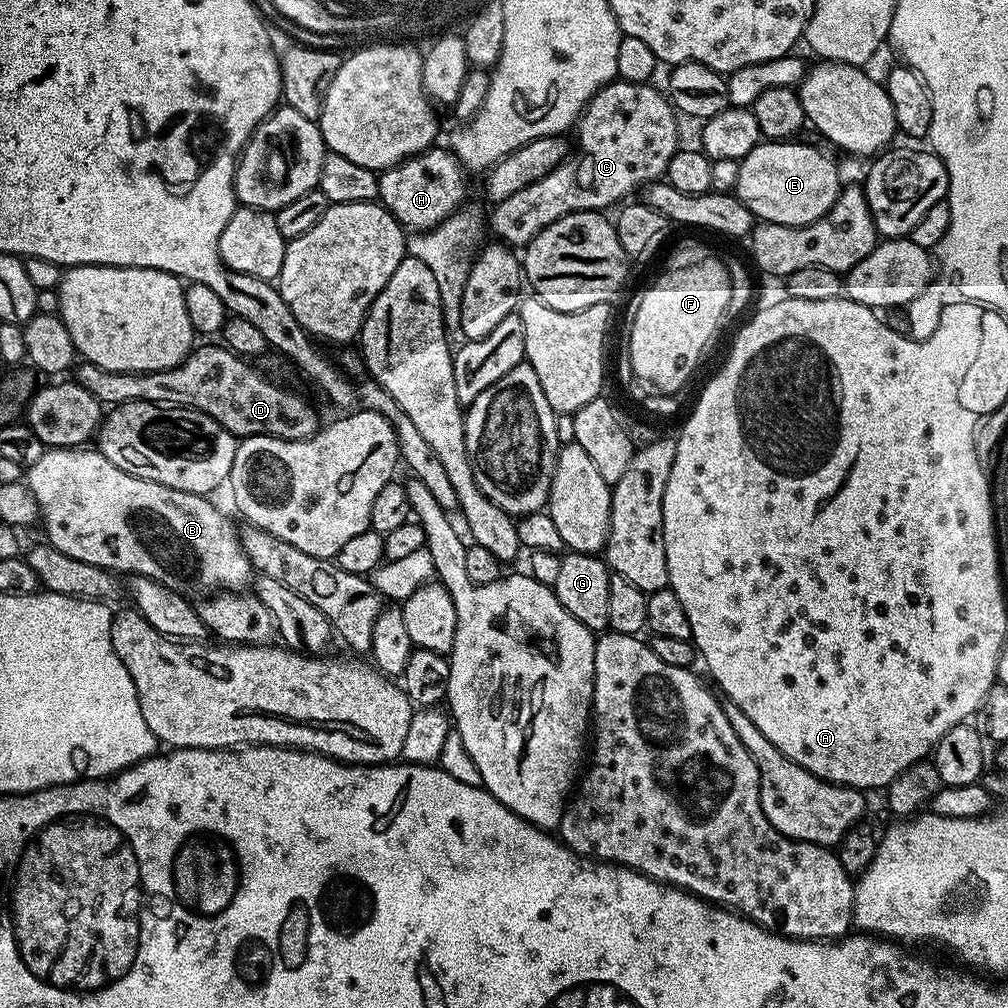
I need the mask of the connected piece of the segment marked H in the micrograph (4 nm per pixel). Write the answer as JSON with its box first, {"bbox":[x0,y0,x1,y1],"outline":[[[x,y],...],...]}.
{"bbox":[379,146,466,233],"outline":[[[433,146],[427,148],[425,152],[404,160],[401,164],[396,164],[393,168],[385,168],[379,173],[380,195],[379,203],[387,208],[392,217],[405,229],[413,233],[426,232],[429,228],[438,226],[444,219],[461,207],[464,200],[464,175],[466,169],[456,158],[455,152],[447,147]]]}

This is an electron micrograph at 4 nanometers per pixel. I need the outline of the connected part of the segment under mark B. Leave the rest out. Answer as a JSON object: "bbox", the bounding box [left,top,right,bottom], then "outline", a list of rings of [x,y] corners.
{"bbox":[26,446,254,594],"outline":[[[81,446],[79,448],[48,448],[42,454],[42,458],[38,458],[38,462],[34,462],[26,470],[26,483],[29,490],[34,494],[34,498],[38,502],[40,507],[40,520],[42,525],[44,524],[44,532],[46,535],[47,543],[53,544],[58,550],[62,550],[62,554],[70,554],[70,558],[78,558],[78,562],[90,562],[90,566],[98,566],[99,568],[105,568],[107,572],[114,572],[117,574],[127,574],[128,576],[145,576],[146,578],[154,578],[154,582],[162,582],[162,586],[166,586],[170,590],[175,592],[183,592],[185,594],[191,593],[191,588],[196,592],[208,592],[204,594],[212,594],[217,590],[227,590],[229,592],[240,592],[241,590],[253,583],[254,580],[254,569],[252,563],[248,560],[248,555],[244,553],[244,547],[240,541],[240,533],[237,525],[232,525],[214,505],[211,504],[211,499],[208,496],[199,496],[198,494],[186,494],[182,490],[170,490],[170,486],[162,486],[158,482],[150,482],[146,478],[134,478],[134,474],[126,474],[126,470],[118,470],[118,466],[114,466],[114,462],[110,462],[110,458],[106,458],[102,455],[95,447],[92,446]]]}

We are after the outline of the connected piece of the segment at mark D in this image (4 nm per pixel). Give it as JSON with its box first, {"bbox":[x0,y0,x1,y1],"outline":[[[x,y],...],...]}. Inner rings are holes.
{"bbox":[74,342,322,440],"outline":[[[204,342],[201,346],[193,347],[192,351],[188,353],[188,356],[182,361],[176,368],[170,370],[158,370],[157,372],[111,372],[110,370],[102,370],[98,366],[84,362],[75,369],[76,376],[74,376],[75,383],[81,384],[86,390],[90,390],[90,394],[94,394],[94,398],[99,400],[101,405],[115,406],[118,404],[125,404],[131,400],[145,400],[151,404],[167,404],[174,408],[193,408],[198,410],[202,414],[206,414],[210,418],[214,418],[214,422],[218,422],[226,430],[230,430],[230,434],[237,438],[243,438],[246,436],[269,436],[270,438],[282,438],[283,440],[305,440],[313,436],[315,432],[320,431],[322,427],[322,419],[318,413],[312,409],[312,404],[304,396],[299,396],[296,392],[291,392],[288,388],[279,388],[272,380],[267,380],[258,369],[255,368],[255,363],[249,362],[245,357],[237,356],[236,353],[231,352],[229,348],[225,348],[223,343],[220,342]]]}

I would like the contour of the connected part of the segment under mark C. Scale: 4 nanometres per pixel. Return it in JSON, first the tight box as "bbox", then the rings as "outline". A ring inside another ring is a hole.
{"bbox":[491,78,682,246],"outline":[[[617,78],[598,89],[585,108],[584,115],[574,125],[576,144],[574,140],[574,147],[559,166],[524,190],[518,190],[518,194],[510,194],[510,198],[497,200],[491,205],[492,232],[496,235],[493,237],[509,246],[527,246],[543,228],[566,214],[608,210],[604,208],[627,201],[635,188],[643,189],[657,183],[667,173],[670,158],[674,158],[682,141],[680,124],[676,121],[678,113],[672,107],[671,99],[663,91],[660,93],[652,87],[651,83],[635,84]]]}

